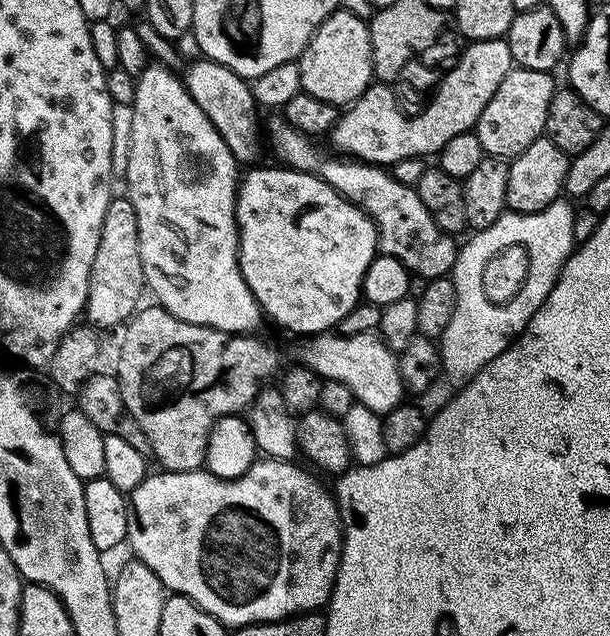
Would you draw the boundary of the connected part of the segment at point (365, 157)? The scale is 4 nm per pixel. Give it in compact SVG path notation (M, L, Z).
M503 38L471 41L465 47L462 58L455 63L454 69L444 73L420 115L406 117L389 84L371 83L364 95L357 97L339 116L337 125L328 134L328 141L347 158L392 167L400 159L433 158L448 139L471 132L480 119L480 111L484 111L488 99L492 99L496 87L500 87L504 75L508 75L515 64L512 51L508 51L508 43Z

